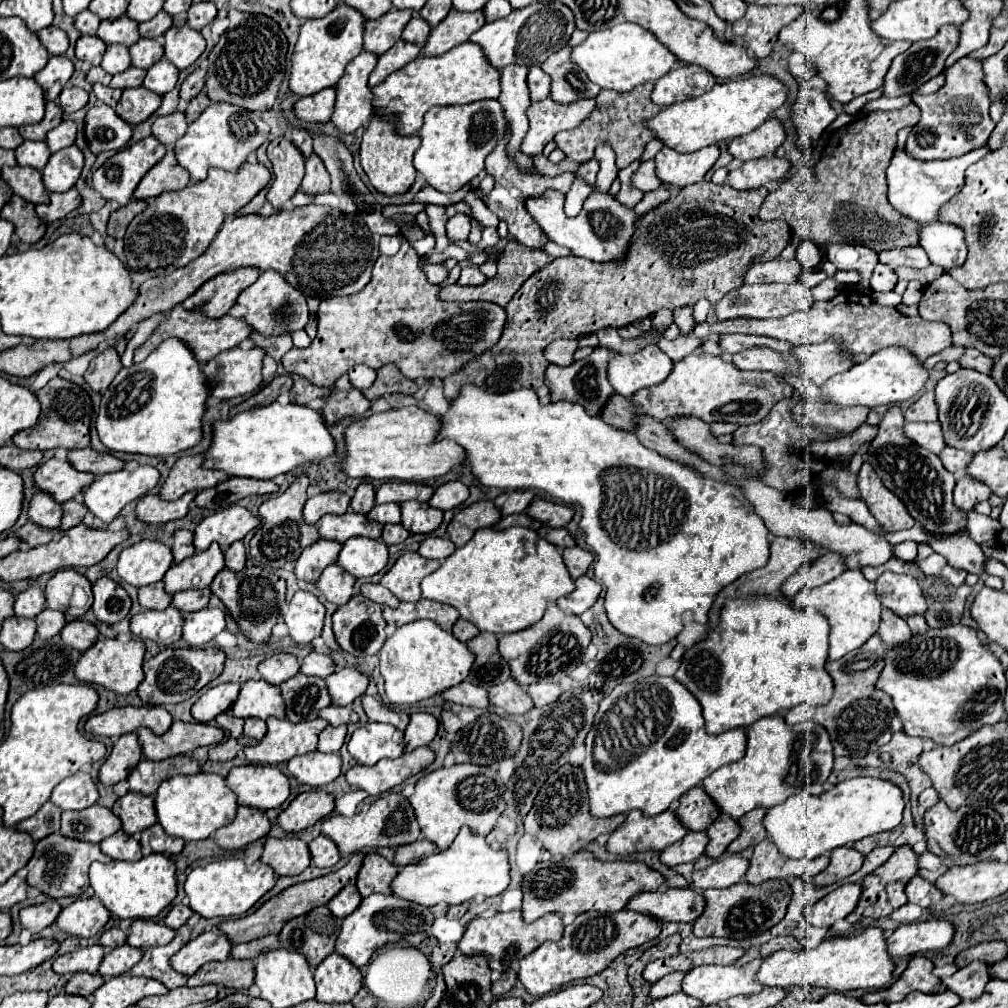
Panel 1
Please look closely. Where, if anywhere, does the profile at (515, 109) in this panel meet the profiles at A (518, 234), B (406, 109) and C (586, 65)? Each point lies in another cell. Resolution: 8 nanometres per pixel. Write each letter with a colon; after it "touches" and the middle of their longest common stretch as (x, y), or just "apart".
A: touches (512, 156)
B: touches (500, 84)
C: apart

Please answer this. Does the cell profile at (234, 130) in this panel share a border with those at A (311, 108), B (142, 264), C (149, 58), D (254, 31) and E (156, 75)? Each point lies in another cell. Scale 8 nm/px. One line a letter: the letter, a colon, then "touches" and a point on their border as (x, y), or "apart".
A: apart
B: touches (221, 168)
C: apart
D: touches (206, 107)
E: apart

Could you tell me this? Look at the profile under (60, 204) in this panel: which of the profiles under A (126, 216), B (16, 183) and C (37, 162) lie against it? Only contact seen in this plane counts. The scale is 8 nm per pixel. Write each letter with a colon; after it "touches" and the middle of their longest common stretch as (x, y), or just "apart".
A: apart
B: touches (46, 202)
C: apart

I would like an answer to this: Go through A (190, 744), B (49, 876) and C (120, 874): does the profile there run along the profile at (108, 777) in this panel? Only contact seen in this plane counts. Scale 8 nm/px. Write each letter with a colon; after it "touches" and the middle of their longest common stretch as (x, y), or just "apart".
A: touches (139, 742)
B: apart
C: apart

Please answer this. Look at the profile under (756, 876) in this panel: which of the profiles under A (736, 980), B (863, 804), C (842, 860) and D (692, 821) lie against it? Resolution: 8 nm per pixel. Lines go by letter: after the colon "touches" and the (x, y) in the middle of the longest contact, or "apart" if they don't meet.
A: apart
B: touches (780, 850)
C: touches (826, 866)
D: apart

